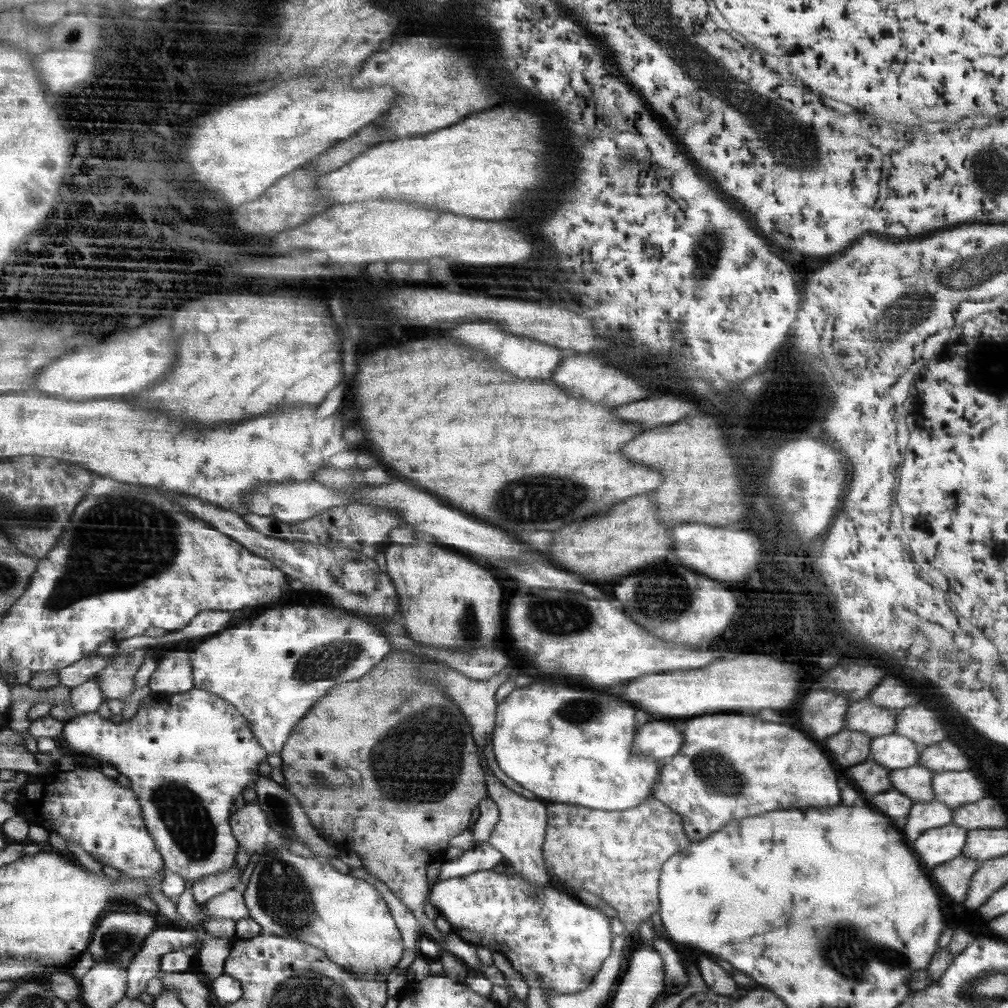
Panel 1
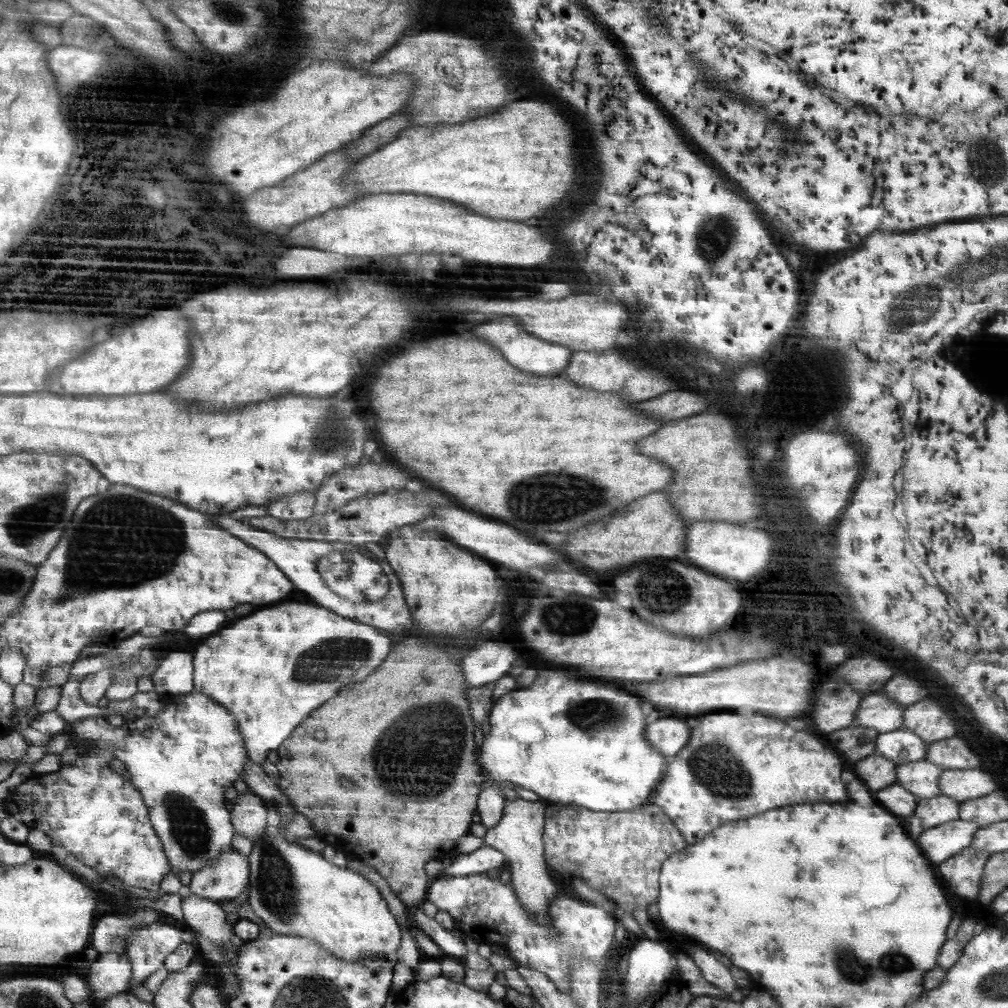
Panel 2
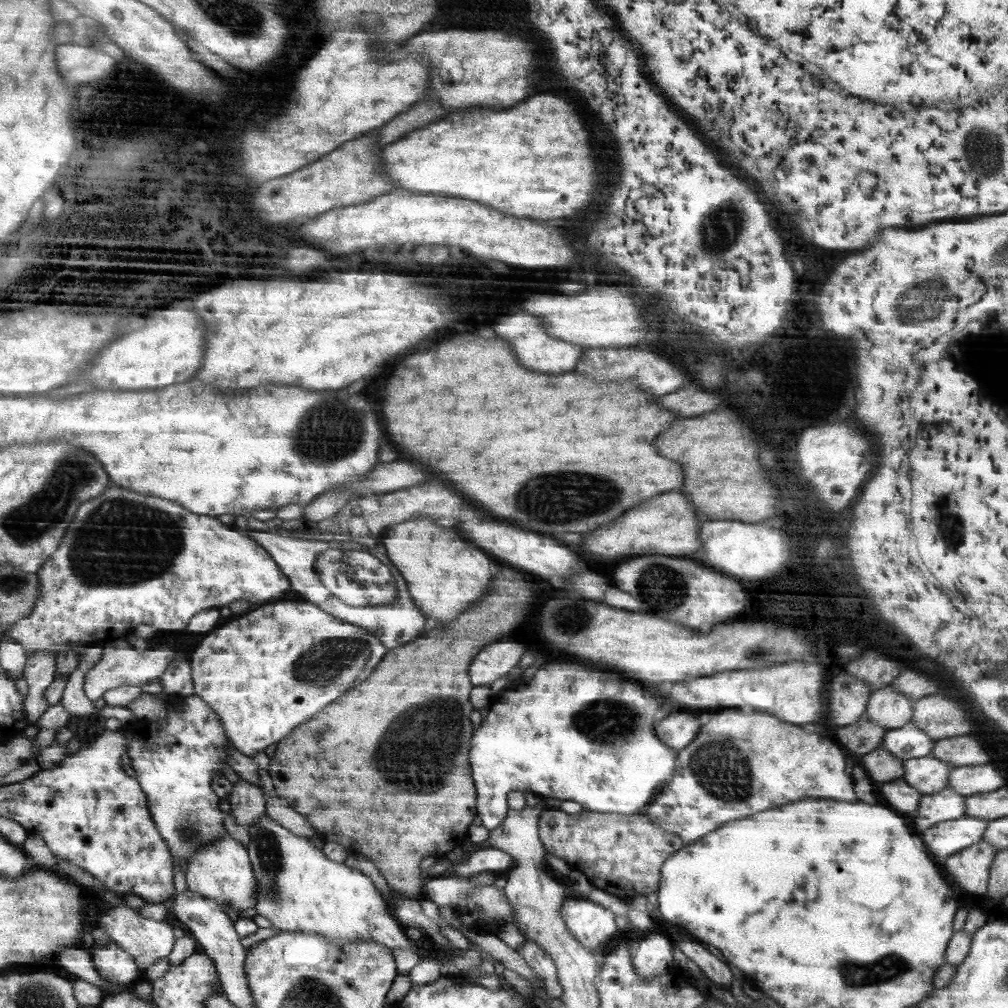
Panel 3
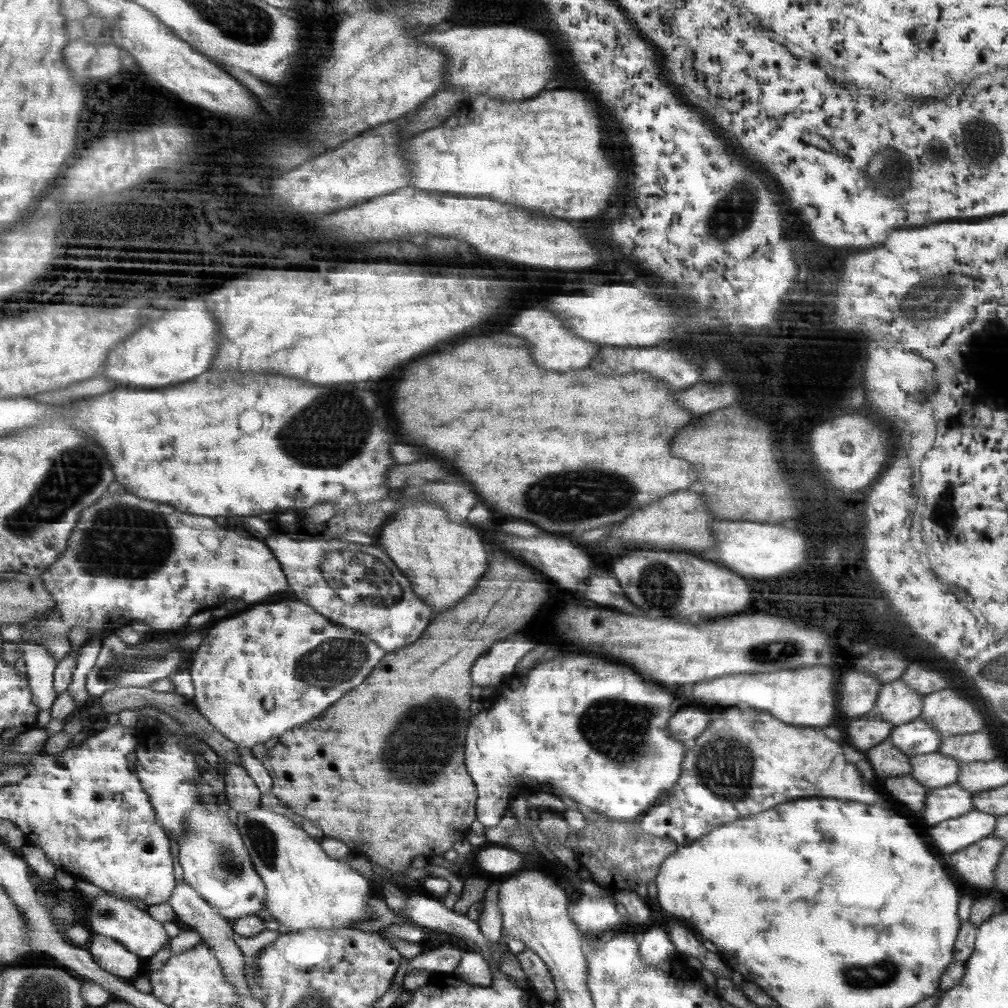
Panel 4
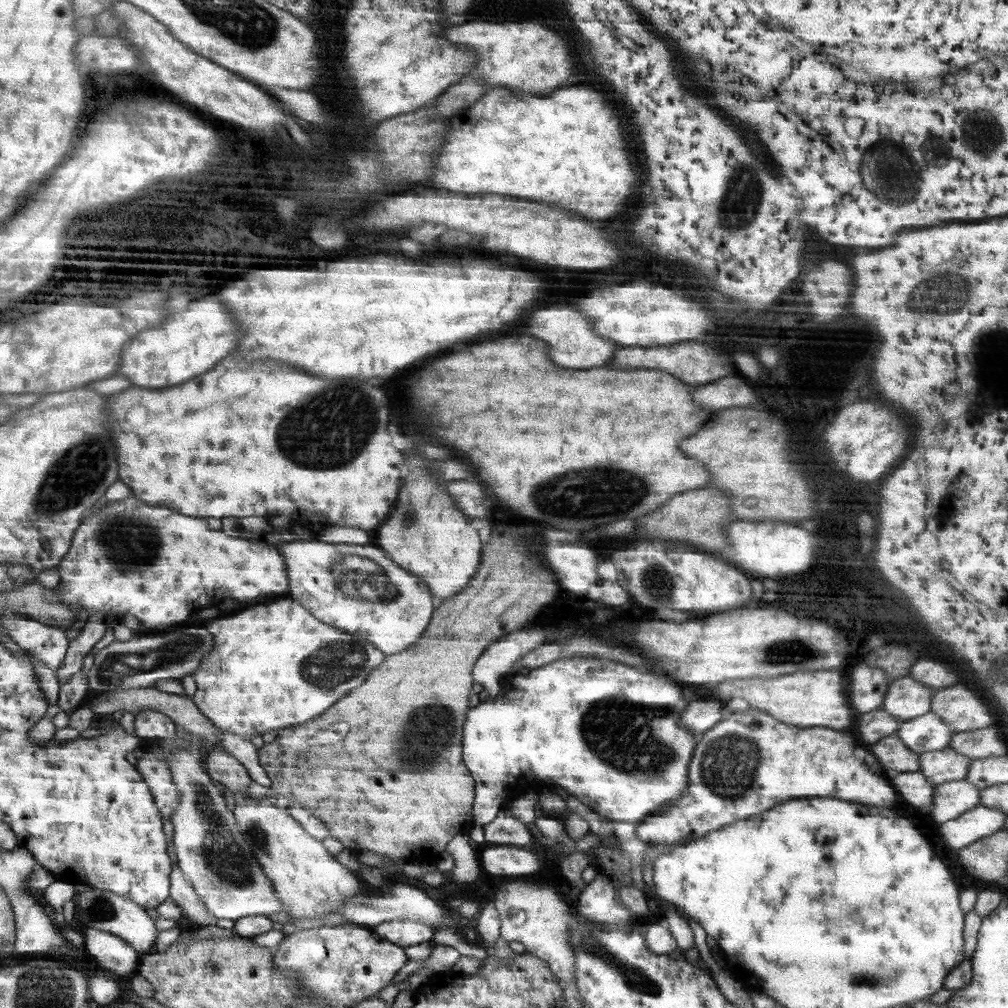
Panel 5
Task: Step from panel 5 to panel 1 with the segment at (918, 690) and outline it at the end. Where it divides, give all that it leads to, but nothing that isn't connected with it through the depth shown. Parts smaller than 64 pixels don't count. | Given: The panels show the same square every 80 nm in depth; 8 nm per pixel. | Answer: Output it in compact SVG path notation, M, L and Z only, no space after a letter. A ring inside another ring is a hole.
M863 698L848 704L842 729L862 732L870 738L885 736L895 730L895 710L879 708Z

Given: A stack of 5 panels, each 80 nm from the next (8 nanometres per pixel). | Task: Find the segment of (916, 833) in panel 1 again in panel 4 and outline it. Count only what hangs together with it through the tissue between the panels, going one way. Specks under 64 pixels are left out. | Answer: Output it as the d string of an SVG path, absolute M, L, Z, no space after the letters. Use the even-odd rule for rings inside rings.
M956 782L941 788L928 790L921 812L923 826L935 826L940 822L961 817L973 810L973 793L963 790Z

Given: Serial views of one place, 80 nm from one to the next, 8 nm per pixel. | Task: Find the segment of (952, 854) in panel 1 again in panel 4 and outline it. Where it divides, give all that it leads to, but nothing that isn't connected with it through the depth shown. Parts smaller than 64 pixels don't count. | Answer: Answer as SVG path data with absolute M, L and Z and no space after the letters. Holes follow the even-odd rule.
M973 810L961 817L940 822L927 830L927 838L941 854L951 854L992 833L995 816Z

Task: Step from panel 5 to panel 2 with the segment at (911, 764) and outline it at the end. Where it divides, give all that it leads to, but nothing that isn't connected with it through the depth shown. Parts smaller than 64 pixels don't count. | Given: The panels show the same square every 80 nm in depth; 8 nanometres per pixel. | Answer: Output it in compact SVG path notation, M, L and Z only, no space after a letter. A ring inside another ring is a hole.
M871 753L853 765L855 776L871 793L895 783L895 770L897 766L877 753Z

